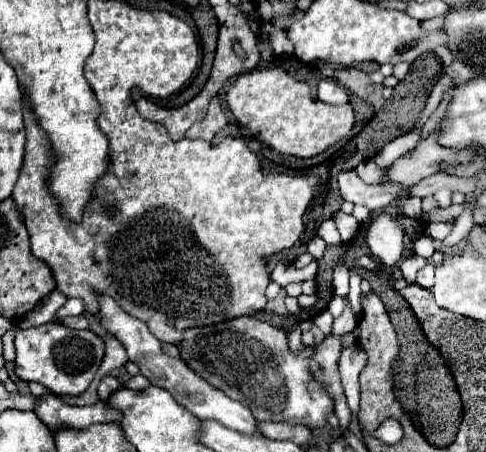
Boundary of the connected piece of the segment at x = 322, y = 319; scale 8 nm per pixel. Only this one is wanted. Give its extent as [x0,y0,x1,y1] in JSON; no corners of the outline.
[315,309,333,335]

